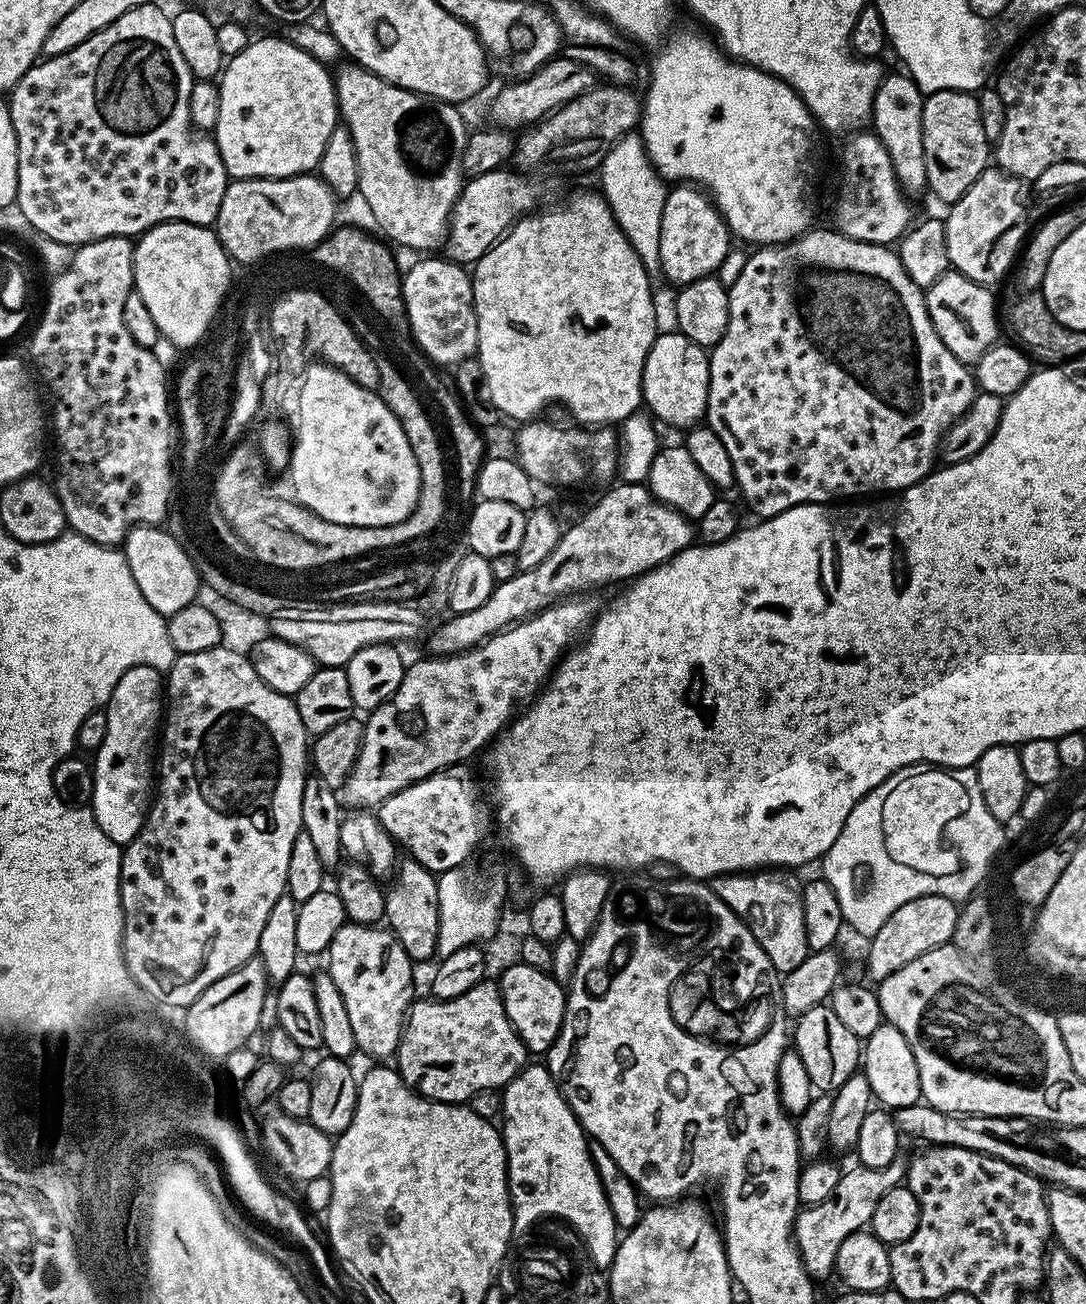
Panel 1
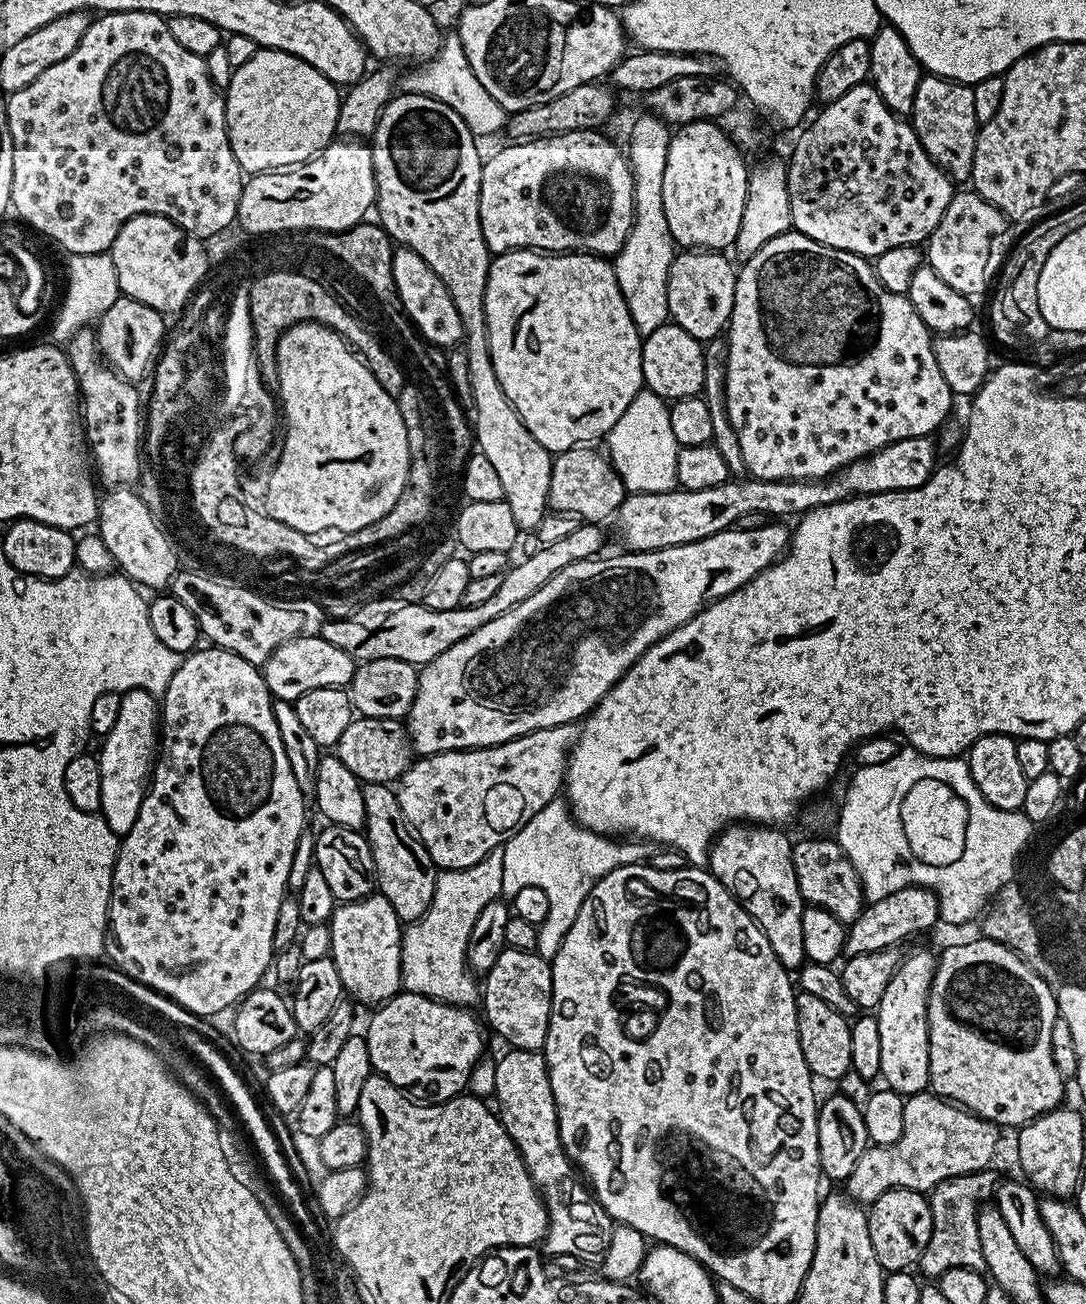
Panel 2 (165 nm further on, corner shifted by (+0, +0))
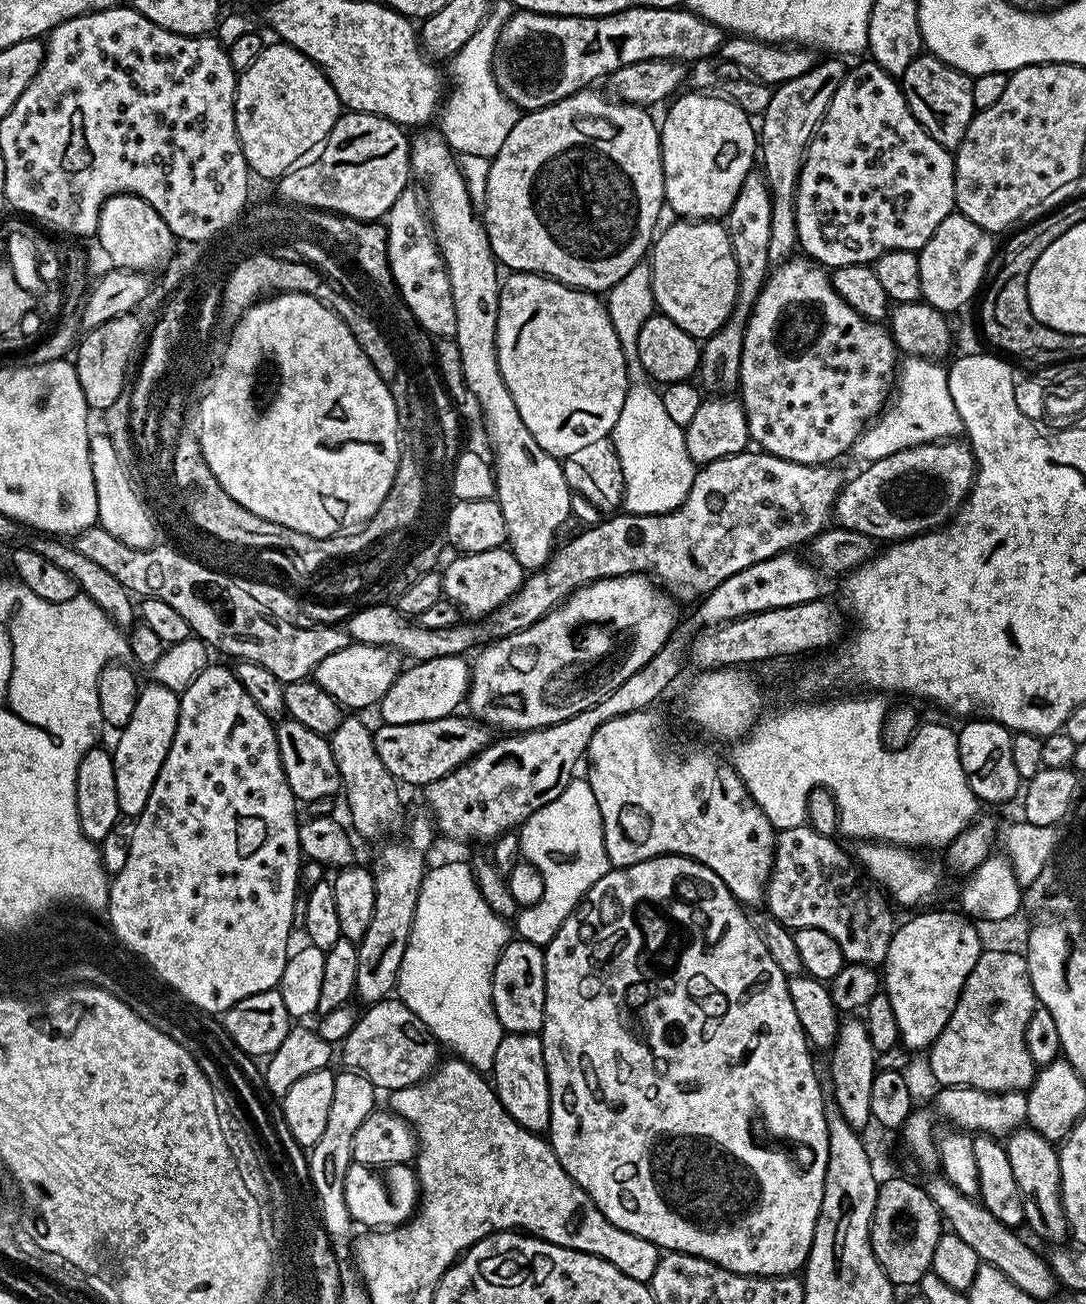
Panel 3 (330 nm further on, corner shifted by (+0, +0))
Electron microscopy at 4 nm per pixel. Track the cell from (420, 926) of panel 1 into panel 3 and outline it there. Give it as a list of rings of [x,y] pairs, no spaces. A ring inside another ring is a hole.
[[[348,714],[343,717],[340,721],[340,725],[338,726],[338,730],[334,730],[330,737],[330,743],[332,746],[332,753],[334,754],[334,766],[338,766],[338,774],[340,775],[340,786],[342,789],[342,797],[344,796],[344,800],[346,803],[348,803],[348,812],[350,815],[352,815],[352,824],[351,827],[354,829],[356,827],[355,835],[357,837],[360,836],[369,836],[370,839],[376,840],[379,838],[379,836],[384,836],[383,838],[388,838],[393,835],[392,832],[395,830],[396,827],[403,825],[406,820],[406,815],[404,816],[404,800],[402,797],[400,797],[400,791],[402,791],[401,785],[395,780],[394,777],[390,774],[390,770],[386,770],[386,766],[384,763],[382,763],[382,758],[378,758],[378,750],[374,750],[374,732],[373,729],[370,727],[367,728],[366,725],[363,724],[362,721],[359,720],[359,715],[356,714]]]

